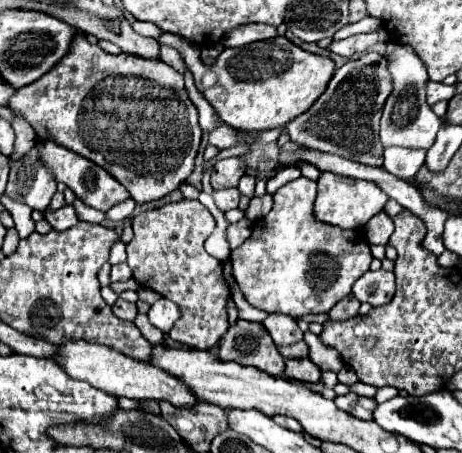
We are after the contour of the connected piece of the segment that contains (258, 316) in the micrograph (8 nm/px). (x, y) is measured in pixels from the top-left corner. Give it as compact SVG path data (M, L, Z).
M230 260L223 263L223 275L230 287L232 297L237 307L238 318L253 322L262 322L269 314L254 308L248 303L240 291L236 281L232 276L232 265Z

